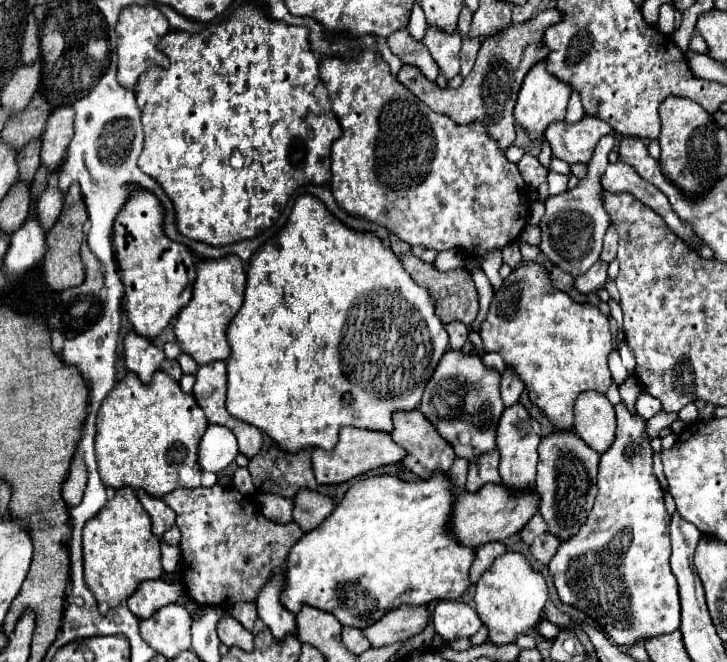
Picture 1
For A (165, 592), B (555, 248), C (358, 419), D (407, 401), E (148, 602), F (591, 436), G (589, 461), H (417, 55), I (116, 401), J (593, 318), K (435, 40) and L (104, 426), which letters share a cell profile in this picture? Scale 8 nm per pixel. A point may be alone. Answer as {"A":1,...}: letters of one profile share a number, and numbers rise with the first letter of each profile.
{"A":1,"B":2,"C":3,"D":3,"E":1,"F":4,"G":5,"H":6,"I":7,"J":8,"K":9,"L":7}

